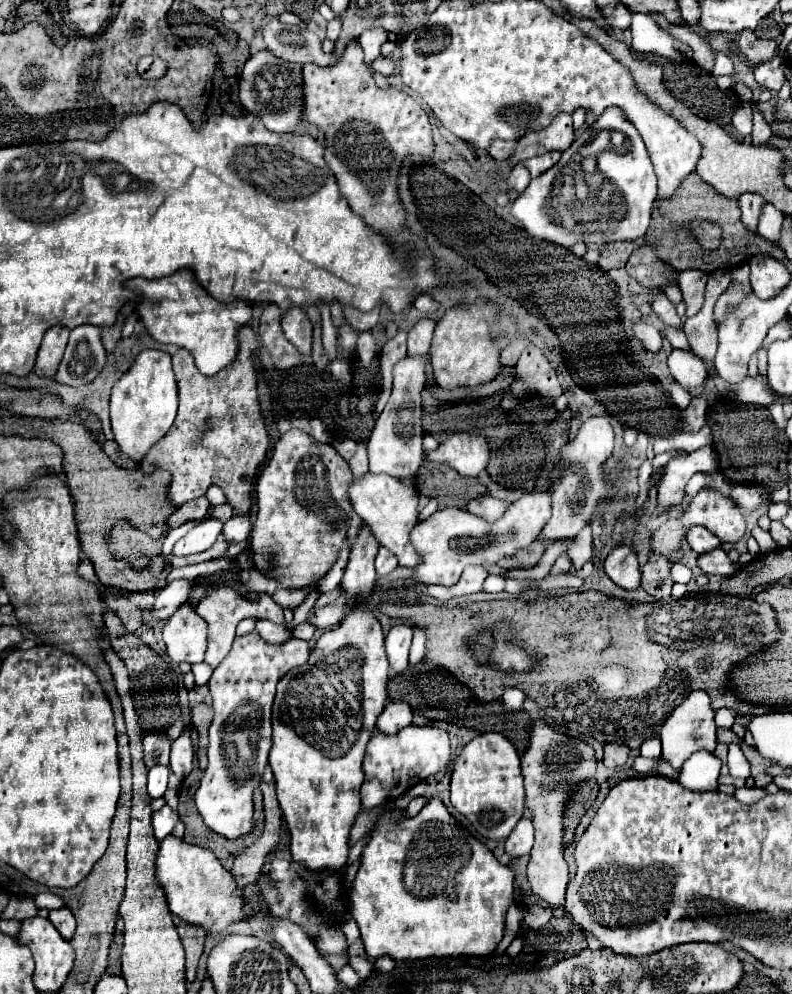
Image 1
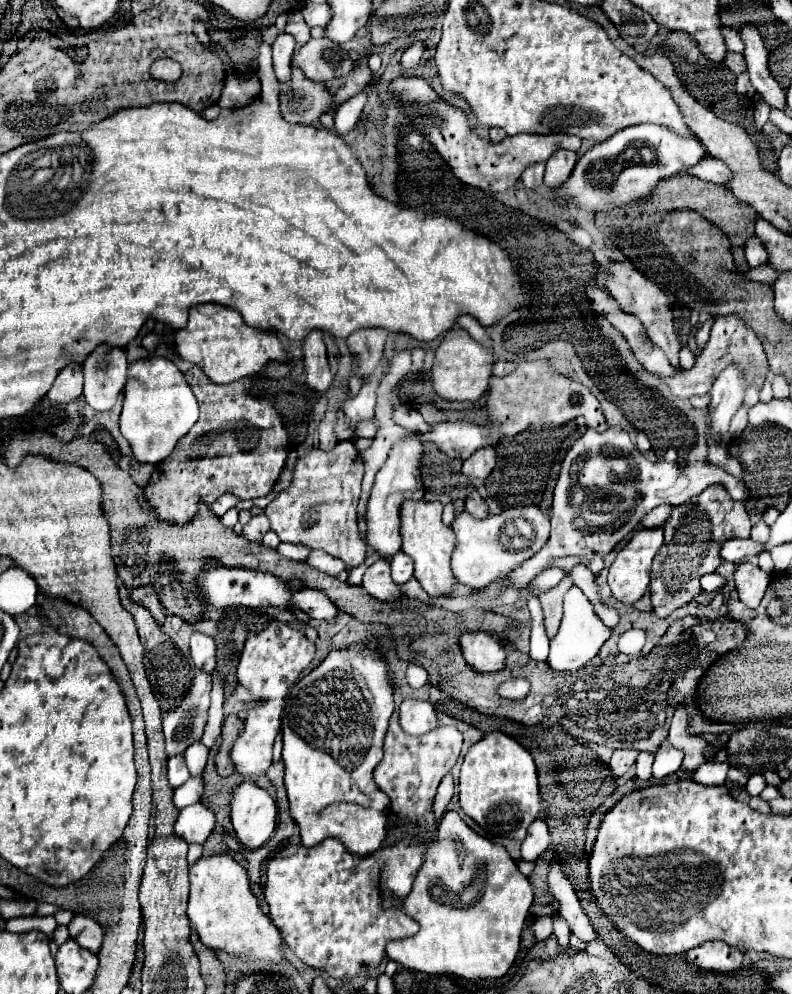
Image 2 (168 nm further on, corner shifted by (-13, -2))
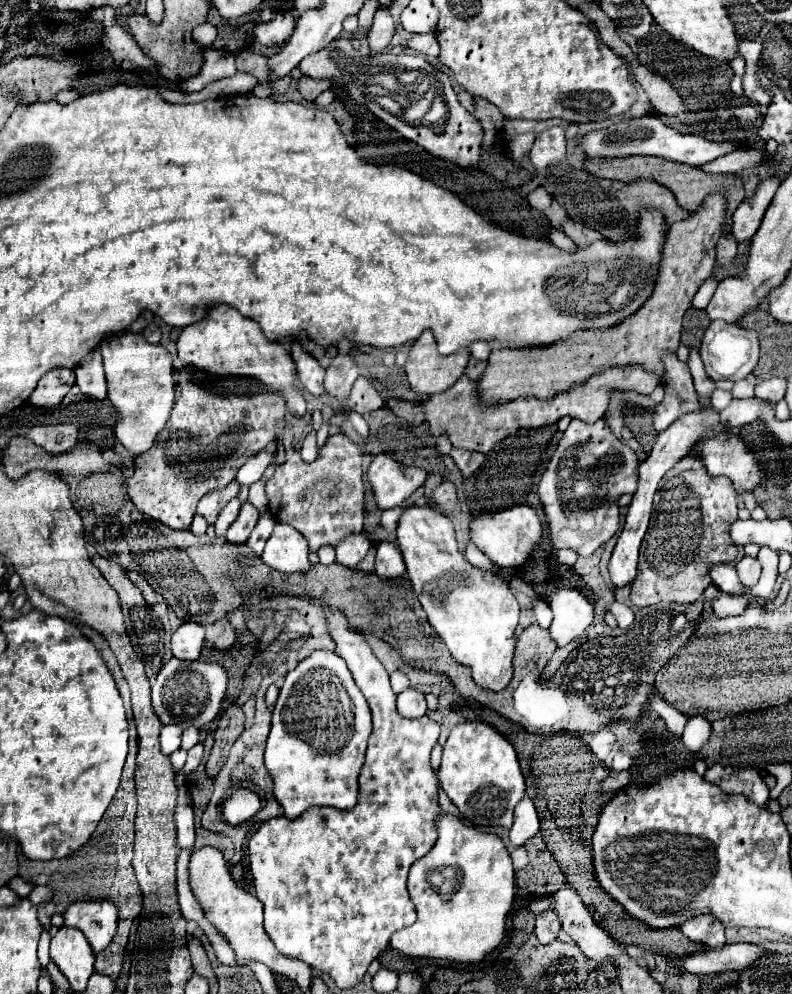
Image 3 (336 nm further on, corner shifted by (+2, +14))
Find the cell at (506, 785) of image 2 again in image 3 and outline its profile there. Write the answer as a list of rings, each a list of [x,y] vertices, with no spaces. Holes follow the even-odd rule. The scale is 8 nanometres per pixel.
[[[463,722],[451,730],[443,748],[439,782],[459,812],[475,826],[511,828],[513,808],[525,794],[515,748],[485,722]]]

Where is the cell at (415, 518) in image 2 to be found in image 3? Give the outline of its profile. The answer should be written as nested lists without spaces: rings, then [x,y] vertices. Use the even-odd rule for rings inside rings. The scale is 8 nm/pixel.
[[[419,506],[405,508],[397,522],[397,544],[407,564],[407,578],[411,580],[413,590],[423,610],[427,612],[427,620],[437,630],[437,634],[445,640],[453,658],[473,670],[473,680],[479,686],[495,692],[507,688],[513,678],[513,664],[511,664],[513,650],[515,650],[513,632],[519,620],[519,604],[509,592],[509,586],[489,578],[483,572],[477,572],[475,566],[471,566],[463,558],[463,554],[457,548],[451,518],[437,512],[435,508],[419,508]]]

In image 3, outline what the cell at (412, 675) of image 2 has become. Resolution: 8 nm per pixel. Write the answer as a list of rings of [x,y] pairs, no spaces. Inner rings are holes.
[[[401,670],[391,672],[391,686],[393,686],[393,692],[395,692],[395,694],[403,692],[403,690],[409,686],[409,680],[407,680],[405,672],[401,672]]]

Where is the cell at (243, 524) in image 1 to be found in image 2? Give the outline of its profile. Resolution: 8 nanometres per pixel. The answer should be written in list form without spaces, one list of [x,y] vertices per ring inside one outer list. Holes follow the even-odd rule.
[[[258,514],[258,516],[252,516],[252,520],[244,526],[242,530],[242,536],[248,540],[248,542],[262,542],[264,534],[270,530],[270,522],[264,514]]]

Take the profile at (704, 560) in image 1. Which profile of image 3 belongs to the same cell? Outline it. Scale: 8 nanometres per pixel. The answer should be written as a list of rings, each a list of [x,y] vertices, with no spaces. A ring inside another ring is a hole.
[[[751,556],[739,558],[735,562],[735,570],[737,570],[737,576],[743,586],[755,586],[759,580],[759,574],[761,574],[761,566],[759,566],[757,558],[751,558]]]

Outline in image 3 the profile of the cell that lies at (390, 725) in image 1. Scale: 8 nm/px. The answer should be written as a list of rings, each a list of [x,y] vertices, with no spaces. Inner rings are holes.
[[[407,688],[401,694],[397,694],[397,712],[403,718],[421,718],[427,712],[427,702],[423,692],[417,688]]]

